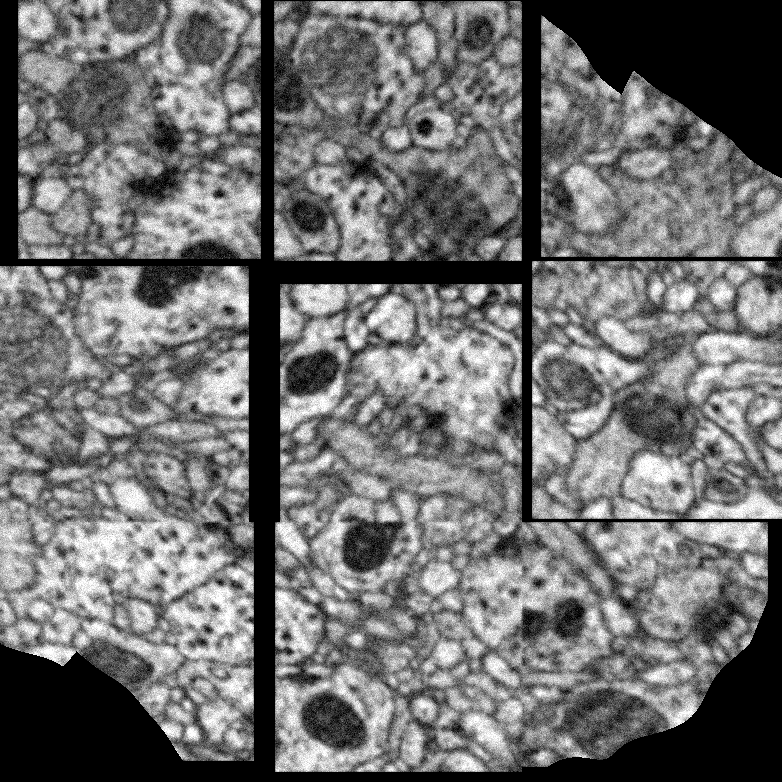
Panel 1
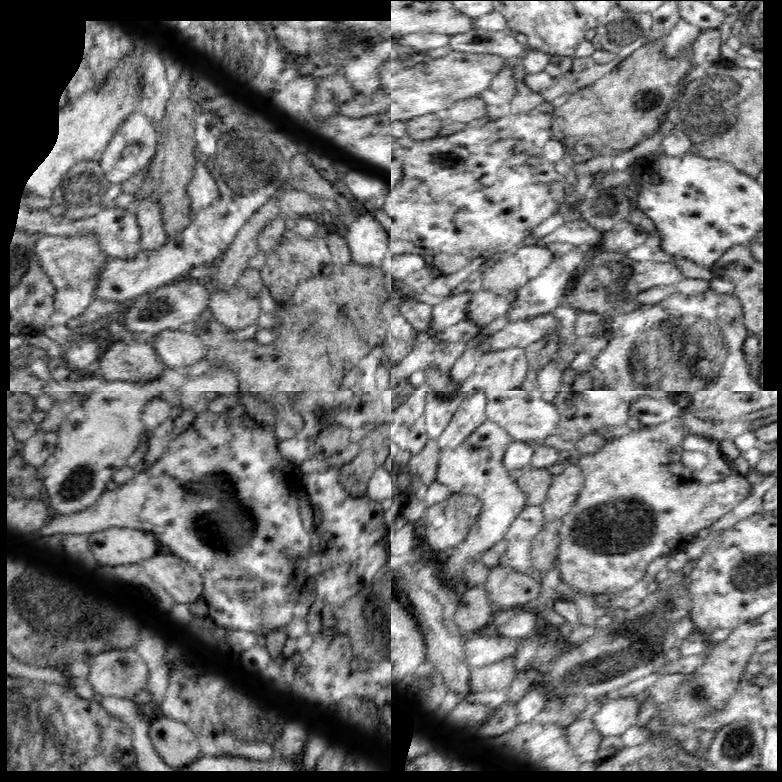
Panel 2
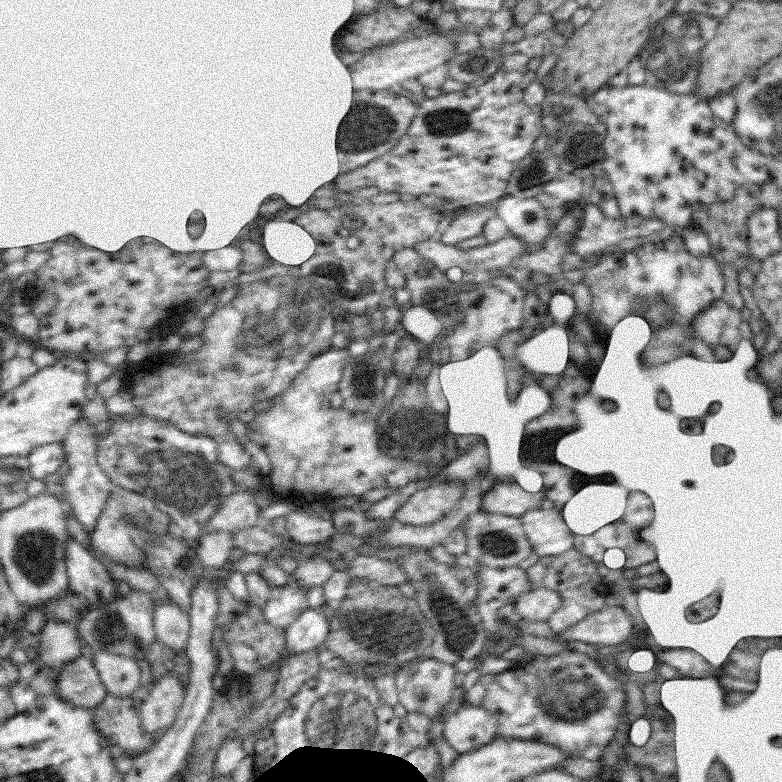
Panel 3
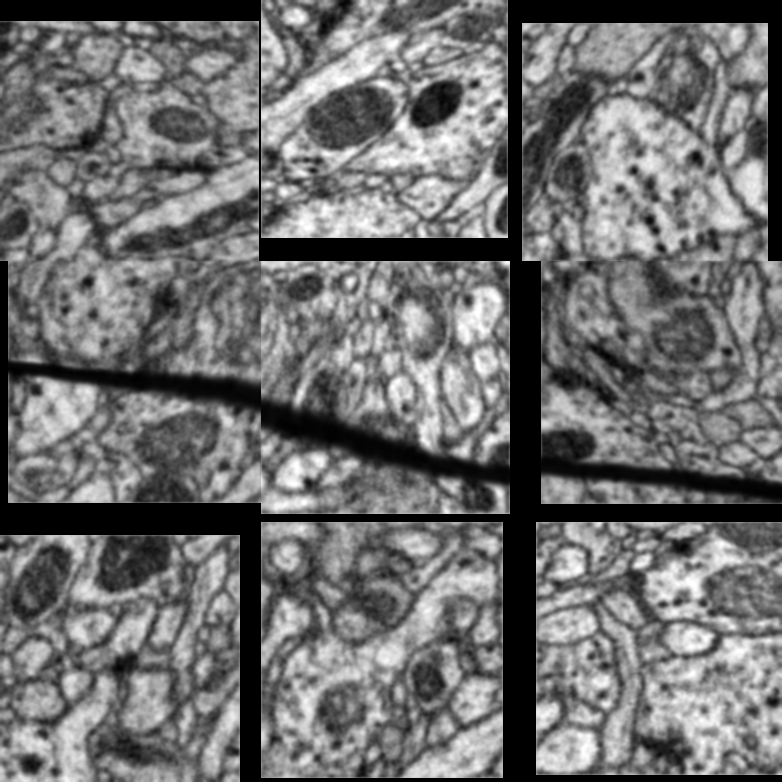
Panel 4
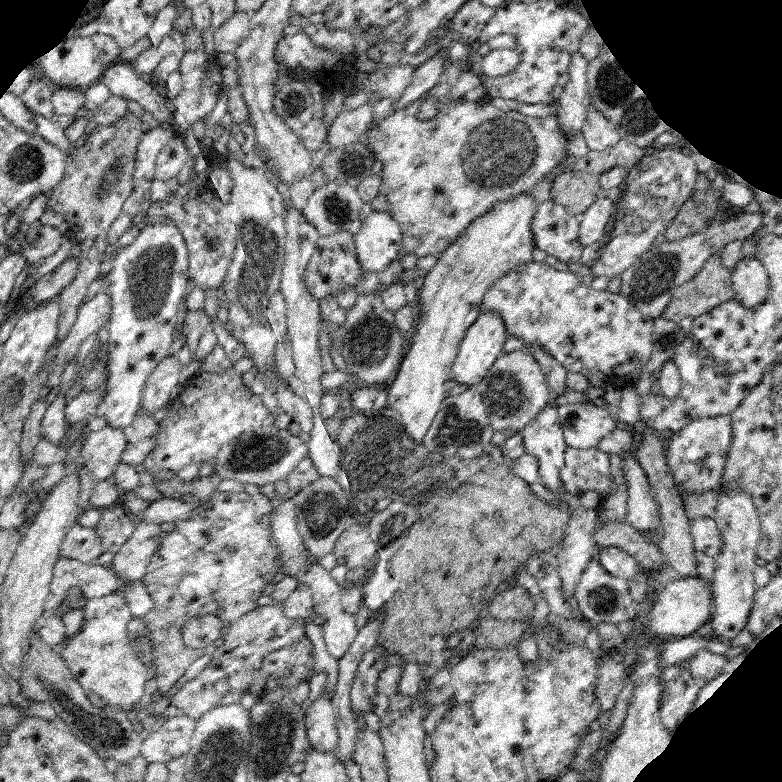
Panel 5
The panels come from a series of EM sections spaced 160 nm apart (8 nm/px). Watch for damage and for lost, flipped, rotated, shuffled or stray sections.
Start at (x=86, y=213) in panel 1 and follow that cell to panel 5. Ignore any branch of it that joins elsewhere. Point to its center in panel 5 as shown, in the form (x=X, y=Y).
(x=577, y=190)

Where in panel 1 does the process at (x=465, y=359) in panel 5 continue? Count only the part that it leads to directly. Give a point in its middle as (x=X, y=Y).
(x=318, y=294)

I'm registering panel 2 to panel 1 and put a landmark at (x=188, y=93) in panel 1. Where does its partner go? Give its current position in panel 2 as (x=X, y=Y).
(x=329, y=671)

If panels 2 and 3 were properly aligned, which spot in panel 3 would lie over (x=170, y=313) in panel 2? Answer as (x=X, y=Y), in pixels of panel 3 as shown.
(x=111, y=636)

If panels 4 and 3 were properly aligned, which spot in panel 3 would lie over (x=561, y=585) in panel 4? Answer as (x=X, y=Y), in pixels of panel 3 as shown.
(x=537, y=626)

